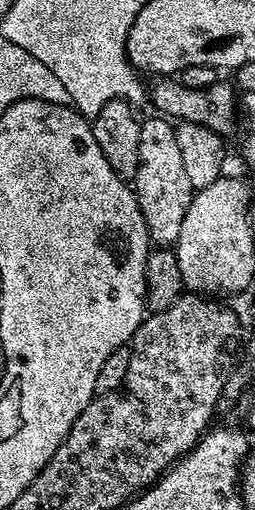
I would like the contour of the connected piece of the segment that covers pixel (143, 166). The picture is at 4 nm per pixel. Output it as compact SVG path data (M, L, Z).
M152 114L148 121L145 119L141 123L138 158L140 165L134 177L134 191L148 227L149 241L156 246L175 245L178 234L182 234L182 221L186 219L186 210L190 210L194 190L182 166L182 153L178 150L176 129L171 119Z

